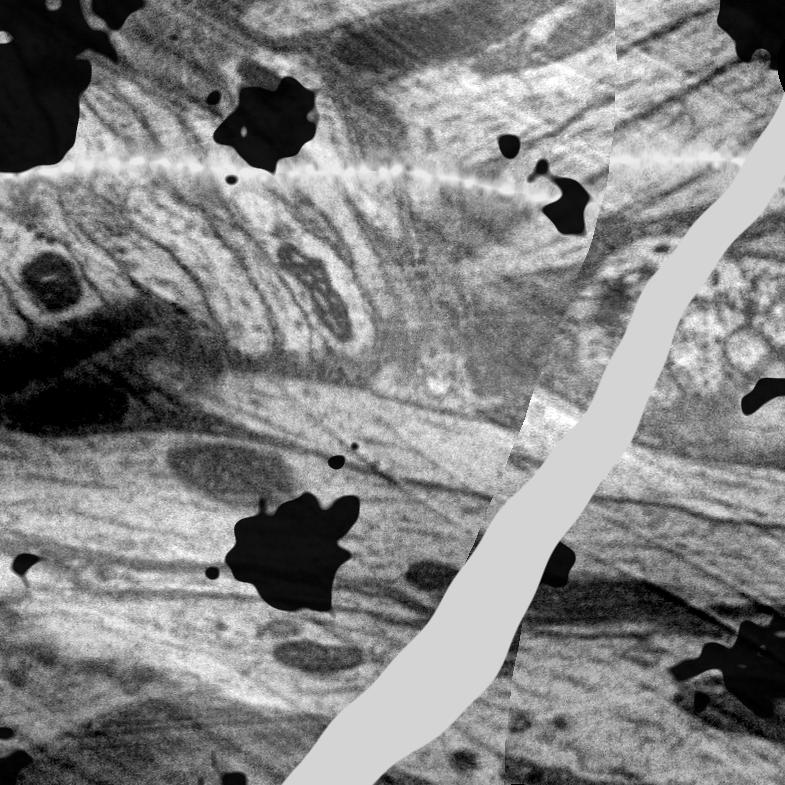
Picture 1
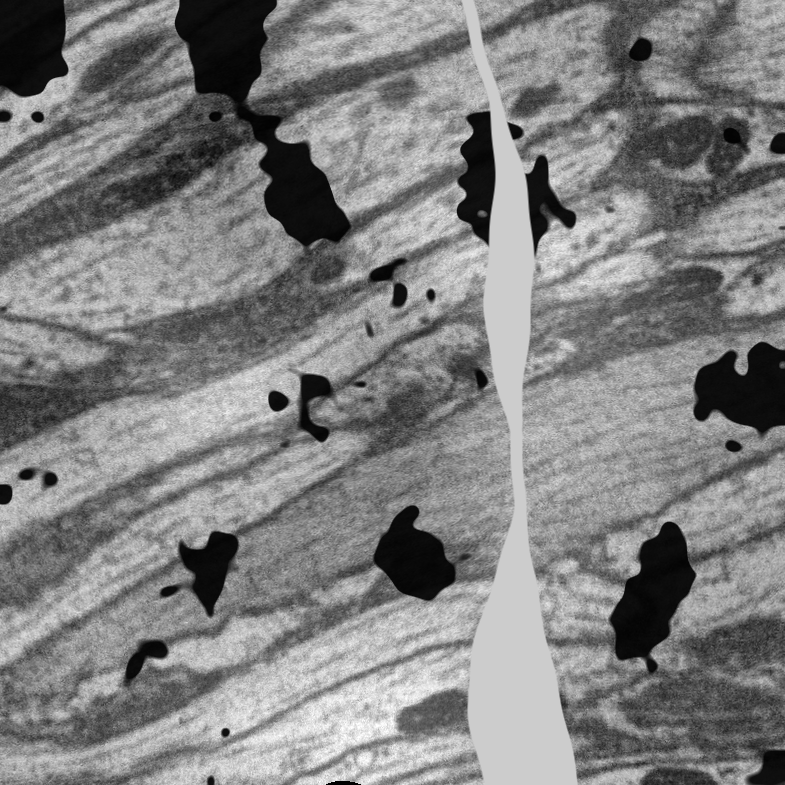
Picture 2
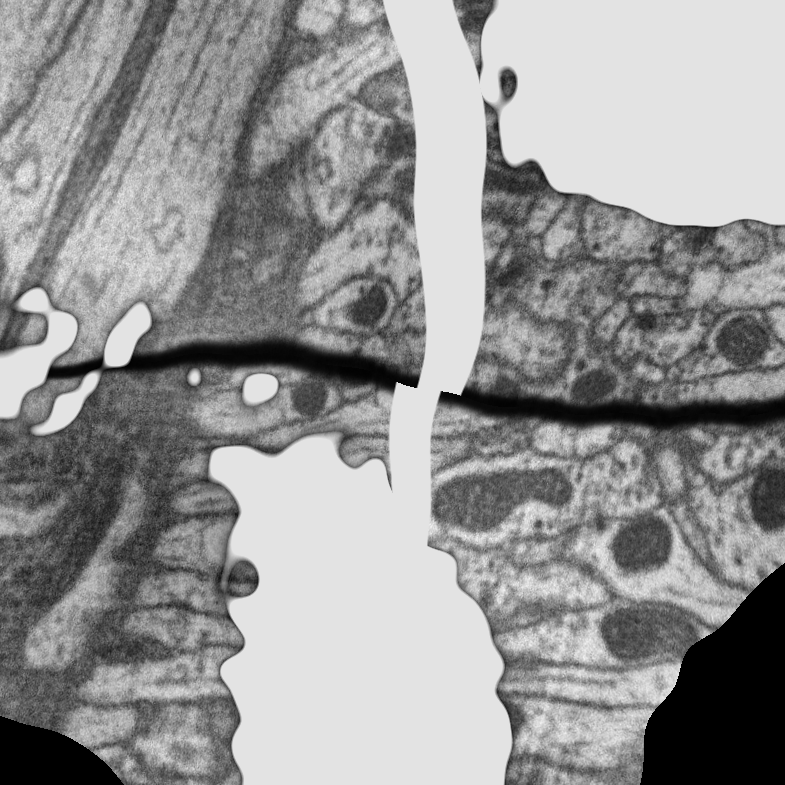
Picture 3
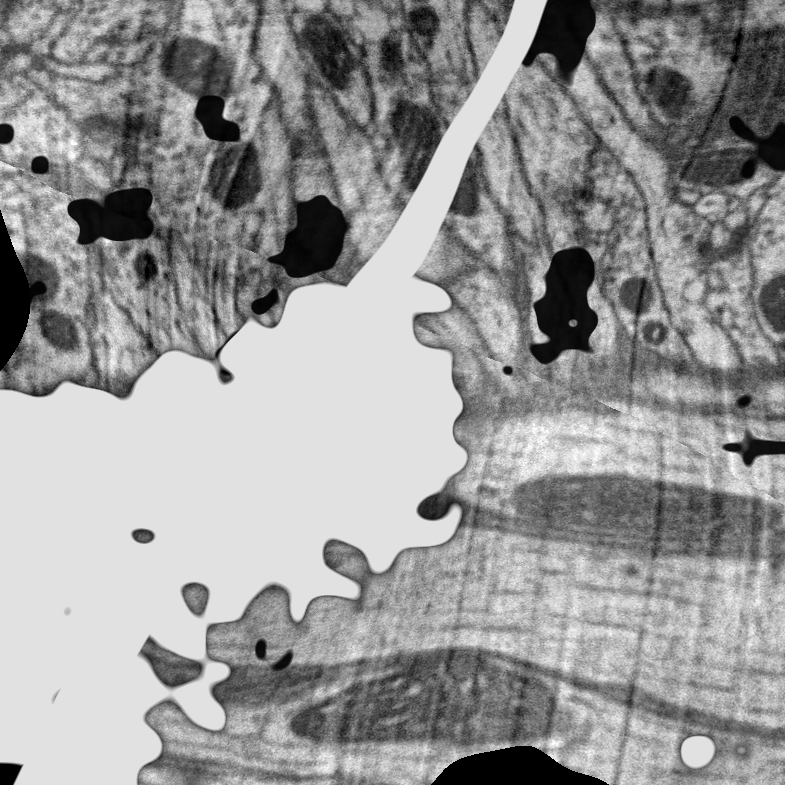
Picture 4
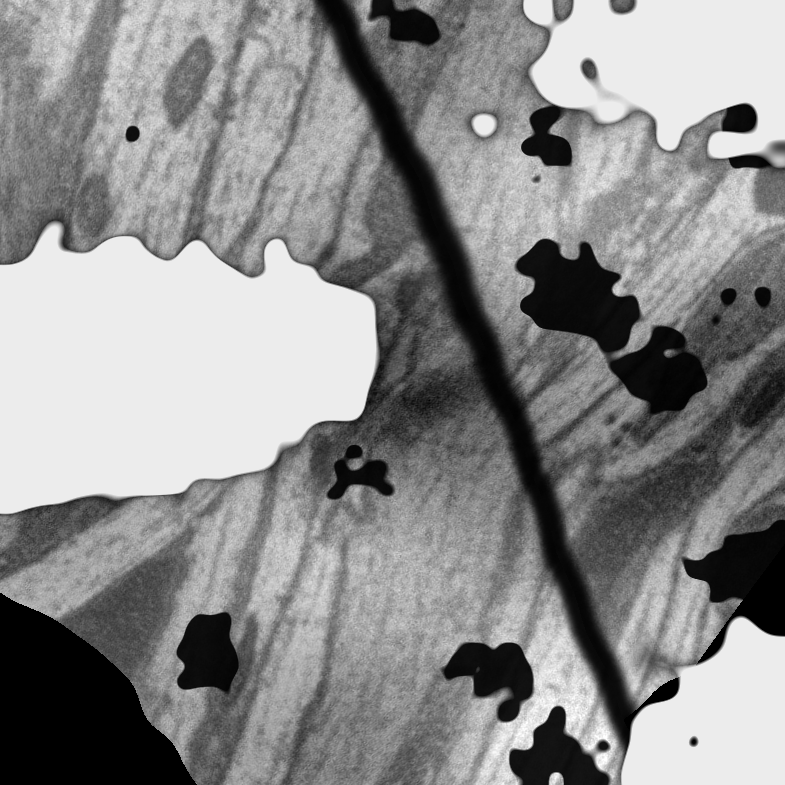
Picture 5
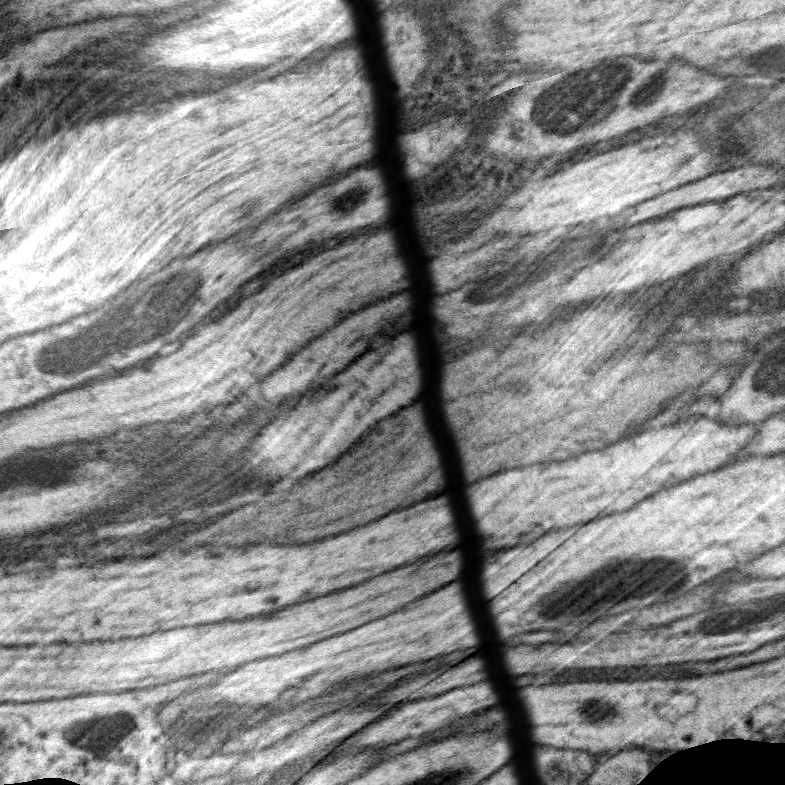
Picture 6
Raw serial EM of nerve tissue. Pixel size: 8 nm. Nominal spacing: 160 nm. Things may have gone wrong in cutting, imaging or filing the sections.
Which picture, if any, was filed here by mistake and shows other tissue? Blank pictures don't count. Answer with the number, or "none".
none

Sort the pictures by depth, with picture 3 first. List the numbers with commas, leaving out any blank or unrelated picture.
3, 4, 1, 5, 2, 6

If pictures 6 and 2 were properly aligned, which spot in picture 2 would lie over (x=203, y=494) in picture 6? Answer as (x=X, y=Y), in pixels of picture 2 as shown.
(x=165, y=548)

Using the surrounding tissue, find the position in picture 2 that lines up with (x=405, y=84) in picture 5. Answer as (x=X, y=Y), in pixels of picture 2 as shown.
(x=749, y=293)

